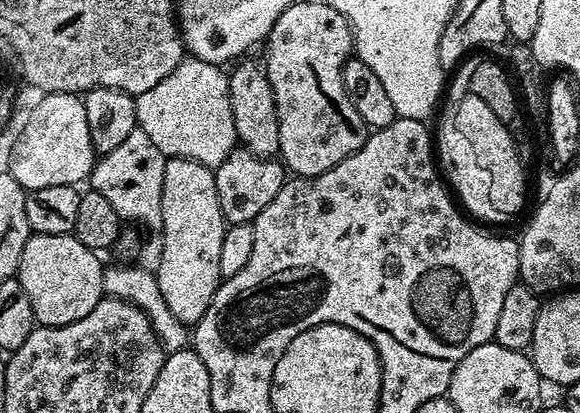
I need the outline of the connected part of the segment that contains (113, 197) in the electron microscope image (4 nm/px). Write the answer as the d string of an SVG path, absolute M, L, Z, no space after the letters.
M135 128L115 150L103 154L94 165L88 178L89 188L100 195L115 208L119 218L130 223L143 223L154 229L162 228L162 183L167 158L144 131Z

